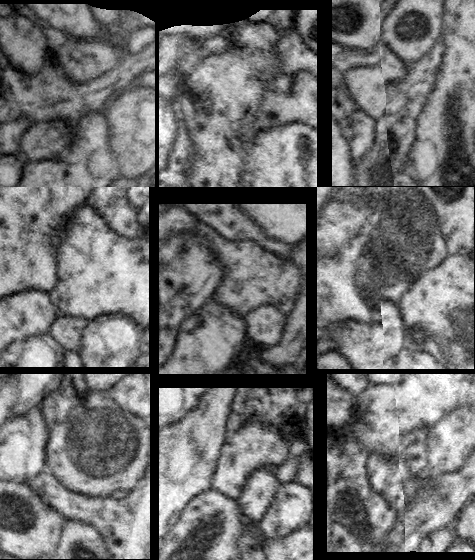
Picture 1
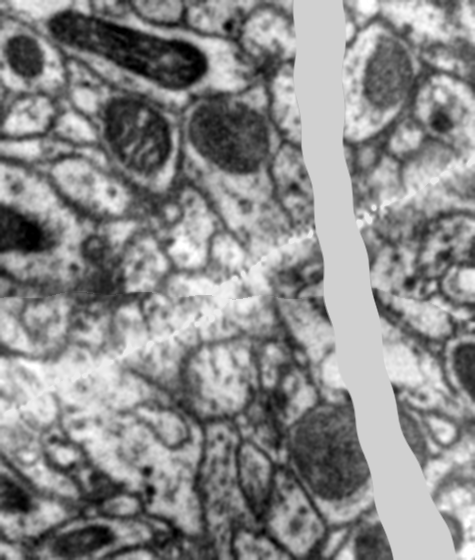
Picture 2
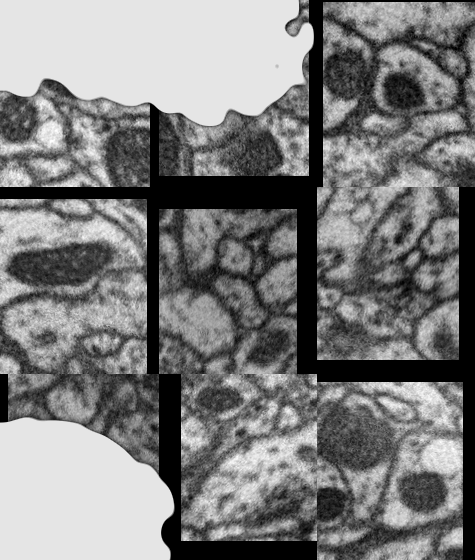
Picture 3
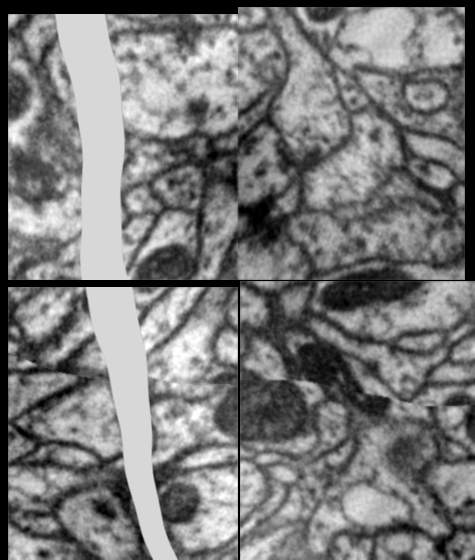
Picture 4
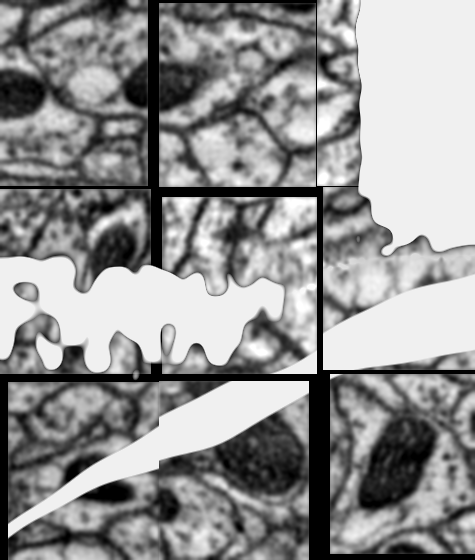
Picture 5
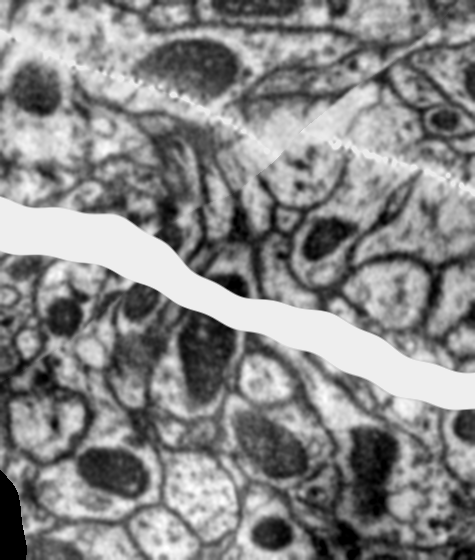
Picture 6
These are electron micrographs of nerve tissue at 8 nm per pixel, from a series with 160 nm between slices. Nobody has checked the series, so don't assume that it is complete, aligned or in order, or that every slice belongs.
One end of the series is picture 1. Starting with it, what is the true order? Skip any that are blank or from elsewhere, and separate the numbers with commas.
1, 2, 3, 4, 5, 6

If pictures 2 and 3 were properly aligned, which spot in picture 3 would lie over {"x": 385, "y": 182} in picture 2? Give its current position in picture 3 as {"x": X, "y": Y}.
{"x": 366, "y": 161}

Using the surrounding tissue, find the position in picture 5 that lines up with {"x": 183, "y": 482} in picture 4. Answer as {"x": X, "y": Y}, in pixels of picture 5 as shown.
{"x": 169, "y": 491}

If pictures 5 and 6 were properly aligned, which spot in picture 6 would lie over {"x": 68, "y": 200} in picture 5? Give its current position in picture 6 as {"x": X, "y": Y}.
{"x": 94, "y": 205}

